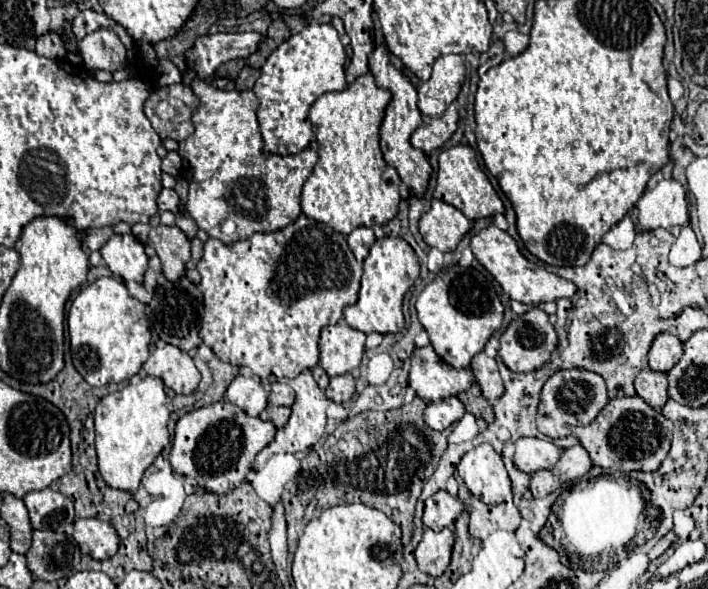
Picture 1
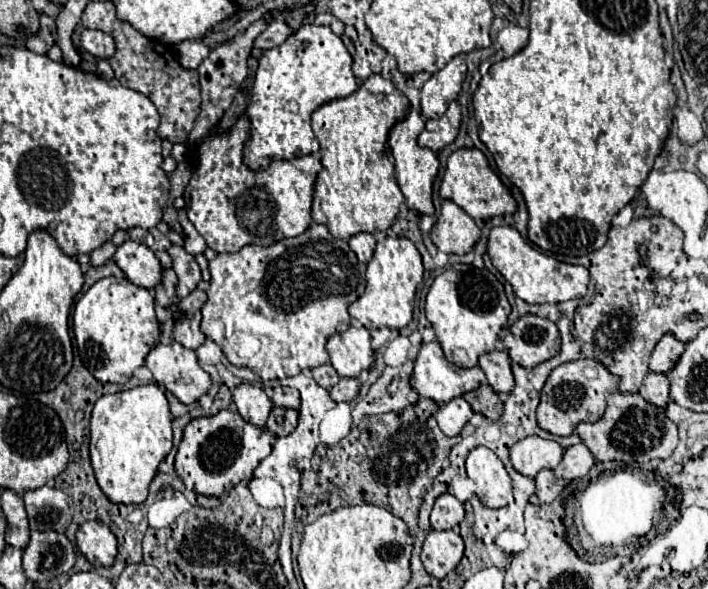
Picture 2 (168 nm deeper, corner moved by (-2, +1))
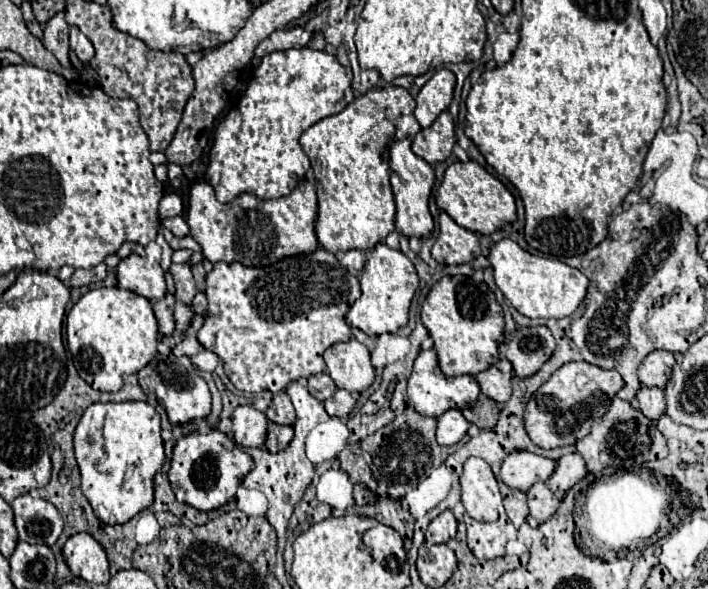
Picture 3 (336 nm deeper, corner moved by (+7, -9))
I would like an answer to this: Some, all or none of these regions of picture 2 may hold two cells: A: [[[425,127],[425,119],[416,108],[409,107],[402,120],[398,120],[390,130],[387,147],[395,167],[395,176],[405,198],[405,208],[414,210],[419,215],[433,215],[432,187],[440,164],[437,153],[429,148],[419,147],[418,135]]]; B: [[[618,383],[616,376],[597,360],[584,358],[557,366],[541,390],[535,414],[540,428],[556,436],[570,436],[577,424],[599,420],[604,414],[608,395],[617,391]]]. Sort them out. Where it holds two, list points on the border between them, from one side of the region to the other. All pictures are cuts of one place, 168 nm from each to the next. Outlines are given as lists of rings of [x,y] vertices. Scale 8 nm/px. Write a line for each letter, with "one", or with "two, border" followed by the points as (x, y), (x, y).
A: one
B: one

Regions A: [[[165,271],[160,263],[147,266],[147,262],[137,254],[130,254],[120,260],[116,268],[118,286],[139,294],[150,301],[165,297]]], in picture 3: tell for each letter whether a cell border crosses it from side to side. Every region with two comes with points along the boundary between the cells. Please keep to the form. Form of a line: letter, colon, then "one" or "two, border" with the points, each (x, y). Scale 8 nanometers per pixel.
A: one

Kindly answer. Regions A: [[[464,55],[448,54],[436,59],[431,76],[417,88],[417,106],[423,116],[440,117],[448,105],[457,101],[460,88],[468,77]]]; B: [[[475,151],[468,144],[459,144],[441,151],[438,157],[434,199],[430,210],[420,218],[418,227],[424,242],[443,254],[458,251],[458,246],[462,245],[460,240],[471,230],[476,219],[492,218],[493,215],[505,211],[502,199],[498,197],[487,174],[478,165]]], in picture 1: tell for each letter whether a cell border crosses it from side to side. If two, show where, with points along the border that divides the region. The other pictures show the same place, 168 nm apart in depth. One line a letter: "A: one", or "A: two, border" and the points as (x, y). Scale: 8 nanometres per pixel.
A: one
B: two, border (434, 198), (452, 204), (472, 222)

